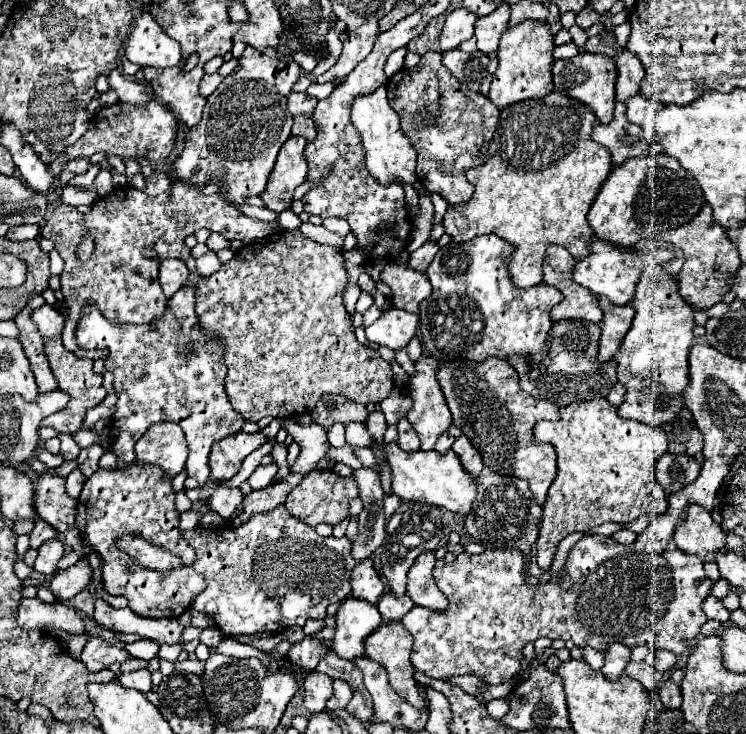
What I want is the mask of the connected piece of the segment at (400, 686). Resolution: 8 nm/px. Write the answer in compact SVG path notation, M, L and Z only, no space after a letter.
M384 623L366 639L366 655L372 661L384 665L390 685L402 695L410 705L418 709L428 709L428 703L418 693L418 683L414 681L414 669L410 663L412 637L400 623Z

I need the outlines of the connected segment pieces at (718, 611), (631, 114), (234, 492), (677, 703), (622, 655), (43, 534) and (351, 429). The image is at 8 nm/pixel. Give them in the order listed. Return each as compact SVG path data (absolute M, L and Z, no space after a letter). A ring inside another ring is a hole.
M714 595L706 597L706 601L702 603L702 609L704 609L704 613L708 615L708 619L716 619L716 621L720 621L720 623L726 623L726 621L730 619L728 609L726 609L726 607L722 605L722 601L720 601L718 597L714 597Z
M644 95L632 97L630 101L626 101L626 107L628 107L626 115L628 115L628 119L630 119L634 125L644 125L646 115L648 115L648 109L650 109L650 115L656 113L658 109L662 109L662 105L656 103L656 101L650 101L650 103L648 103L648 99L646 99Z
M226 485L216 487L210 499L210 507L212 511L216 511L220 517L230 519L230 517L238 517L242 513L242 493L240 489L230 489Z
M670 679L660 685L658 689L658 695L660 695L660 701L664 705L664 709L670 709L670 711L676 711L682 707L682 697L680 697L680 687L674 685Z
M610 645L606 649L606 665L602 667L602 673L610 679L618 679L622 675L626 675L626 665L630 663L630 655L632 655L632 649L626 647L626 645Z
M36 519L36 525L34 525L32 533L30 533L30 547L32 547L32 549L38 549L44 541L48 541L48 539L52 539L52 537L56 537L56 531L54 531L46 521Z
M348 423L346 425L346 441L354 447L372 447L374 439L372 435L368 433L366 425L364 423Z

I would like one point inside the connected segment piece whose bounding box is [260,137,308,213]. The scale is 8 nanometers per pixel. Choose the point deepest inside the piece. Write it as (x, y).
(291, 168)

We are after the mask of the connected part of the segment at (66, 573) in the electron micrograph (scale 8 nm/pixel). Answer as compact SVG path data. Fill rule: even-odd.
M80 559L72 567L68 567L64 571L58 571L52 577L48 589L54 593L54 597L58 601L68 601L76 593L84 591L88 587L90 579L92 579L92 567L90 567L88 559Z

